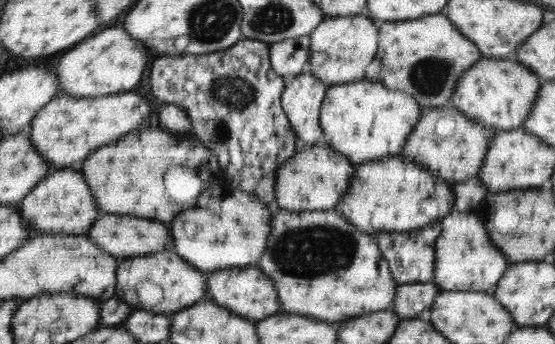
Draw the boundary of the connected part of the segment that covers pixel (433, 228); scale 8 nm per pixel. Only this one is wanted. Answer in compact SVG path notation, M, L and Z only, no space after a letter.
M435 219L427 227L410 232L387 233L374 235L374 239L386 259L392 277L398 286L404 284L430 283L434 277L436 239L441 233L440 220Z

